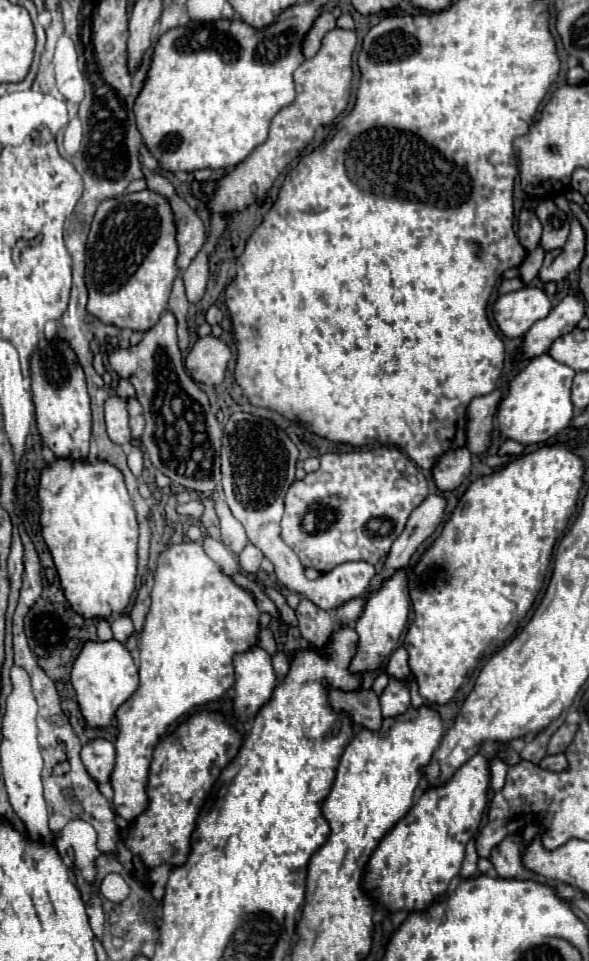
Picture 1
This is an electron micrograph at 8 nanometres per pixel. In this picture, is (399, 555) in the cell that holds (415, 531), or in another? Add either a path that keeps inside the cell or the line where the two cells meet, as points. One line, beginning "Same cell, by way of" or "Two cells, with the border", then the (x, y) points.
Same cell, by way of (400, 556)

